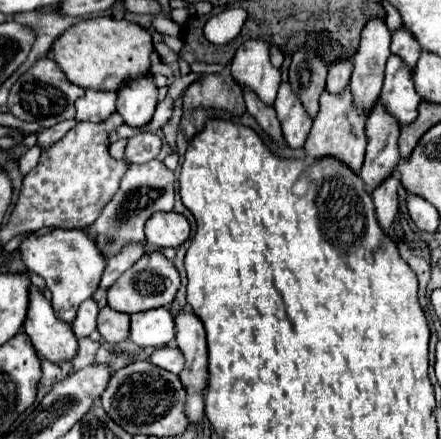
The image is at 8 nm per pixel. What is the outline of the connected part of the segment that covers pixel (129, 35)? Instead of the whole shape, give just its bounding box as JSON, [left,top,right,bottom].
[52,16,152,90]

